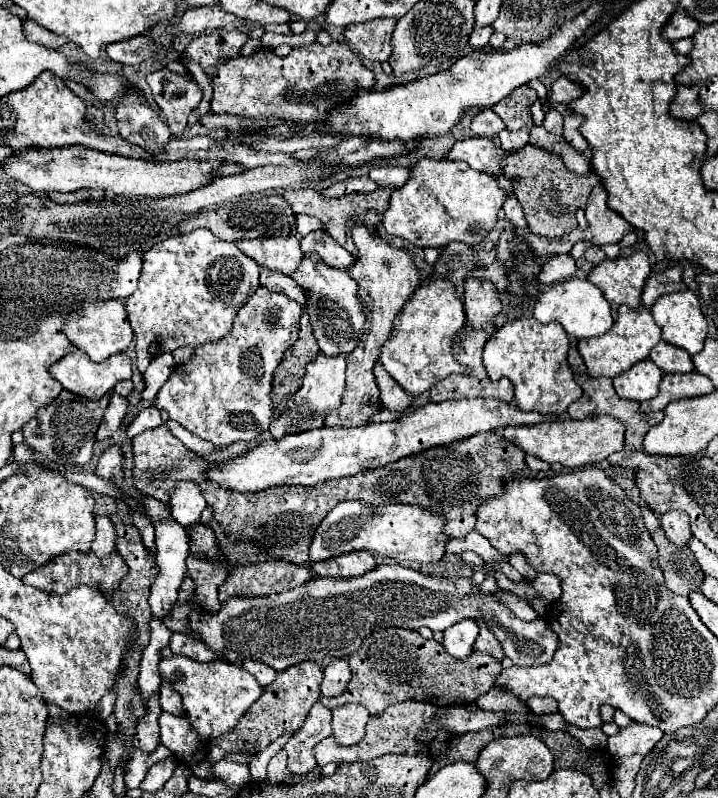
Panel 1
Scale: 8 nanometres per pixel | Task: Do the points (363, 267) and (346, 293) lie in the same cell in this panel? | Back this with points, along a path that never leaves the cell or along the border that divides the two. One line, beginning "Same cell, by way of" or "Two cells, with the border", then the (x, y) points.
Two cells, with the border (346, 358), (356, 347), (366, 322), (363, 303), (357, 296), (358, 284), (350, 277), (348, 270)

